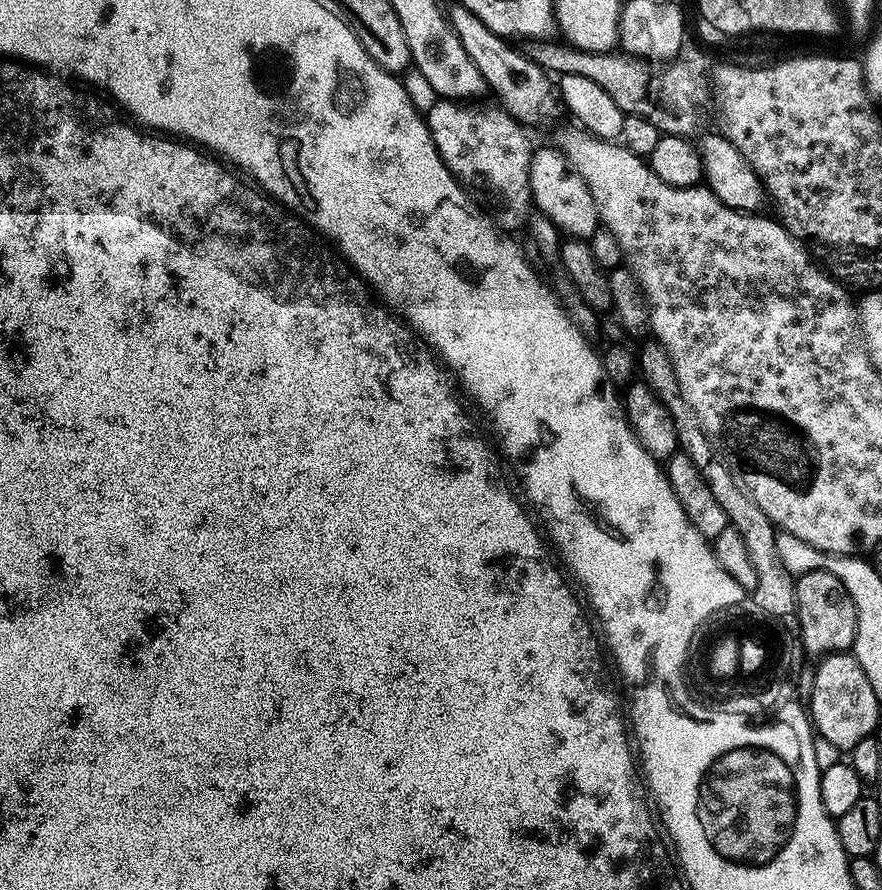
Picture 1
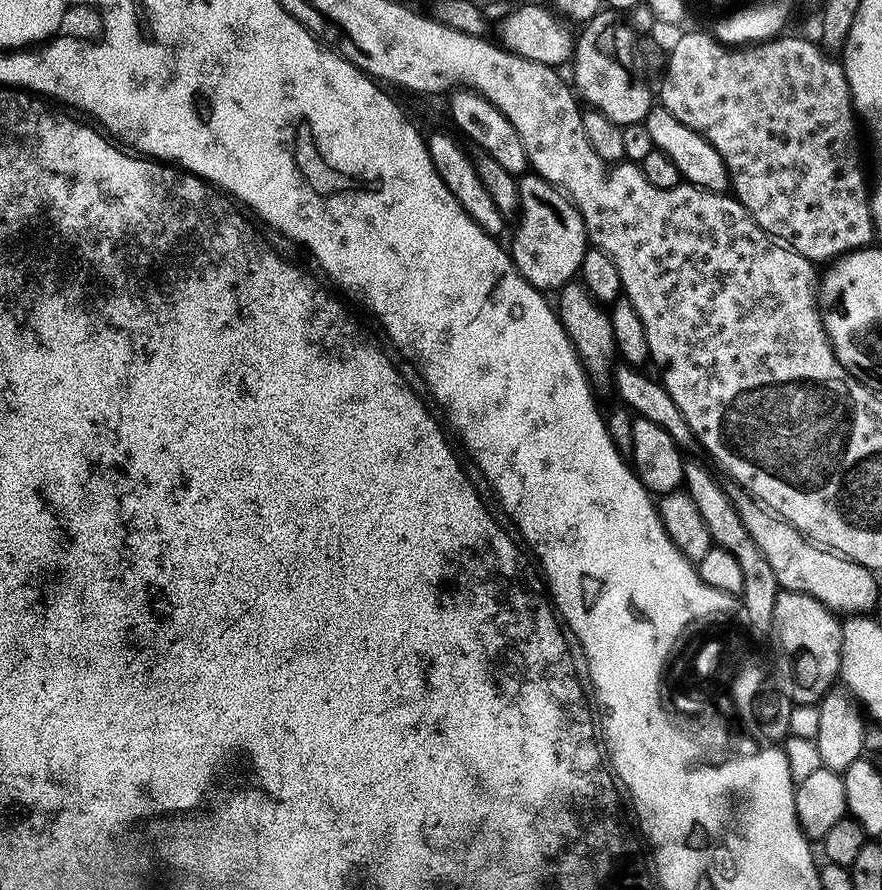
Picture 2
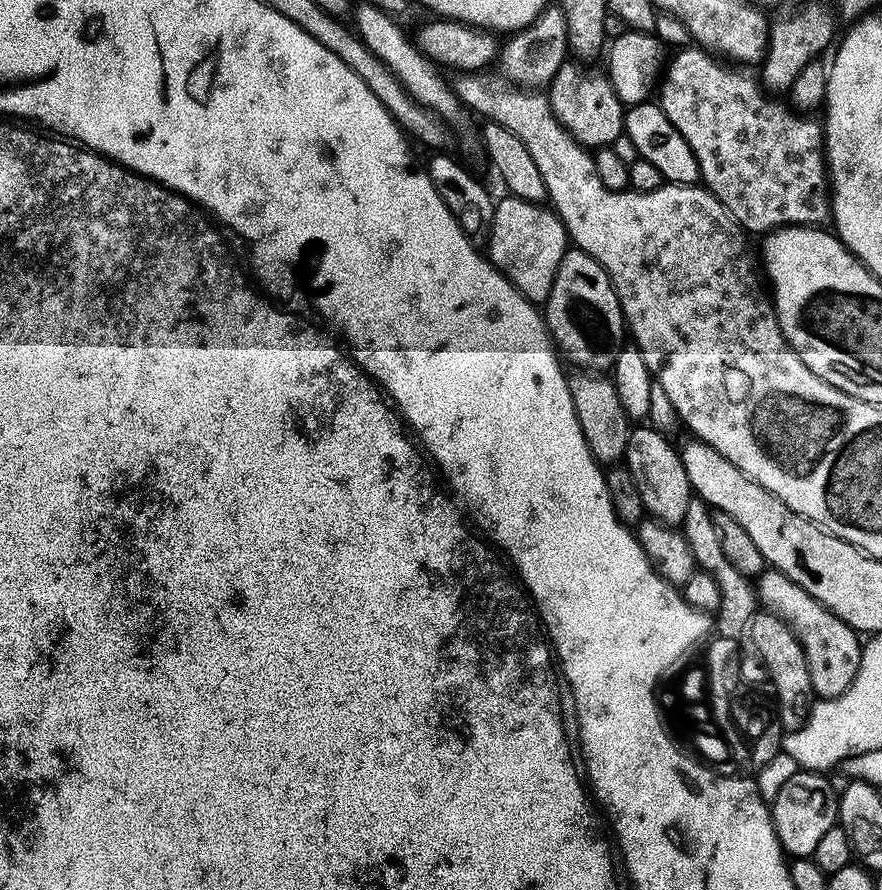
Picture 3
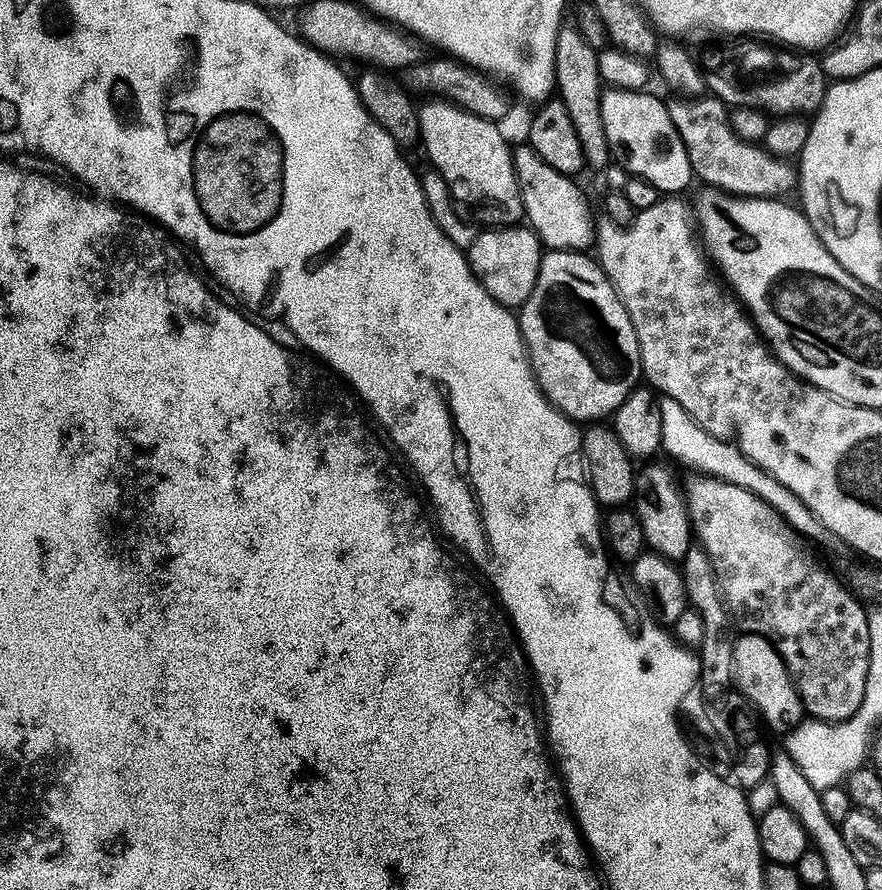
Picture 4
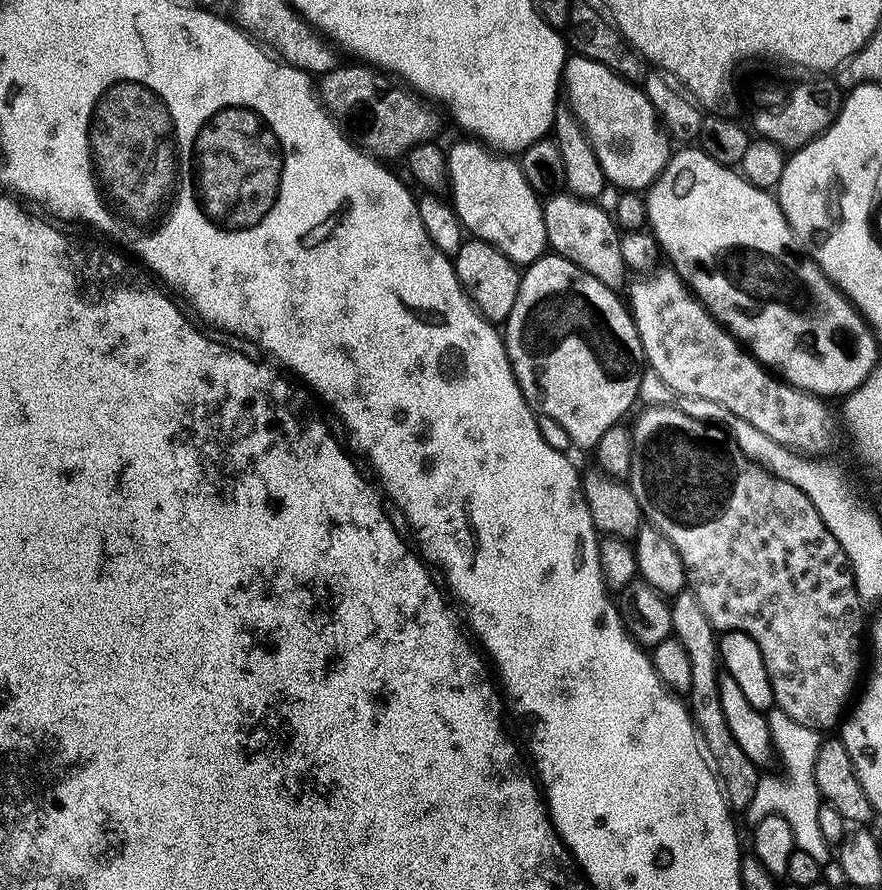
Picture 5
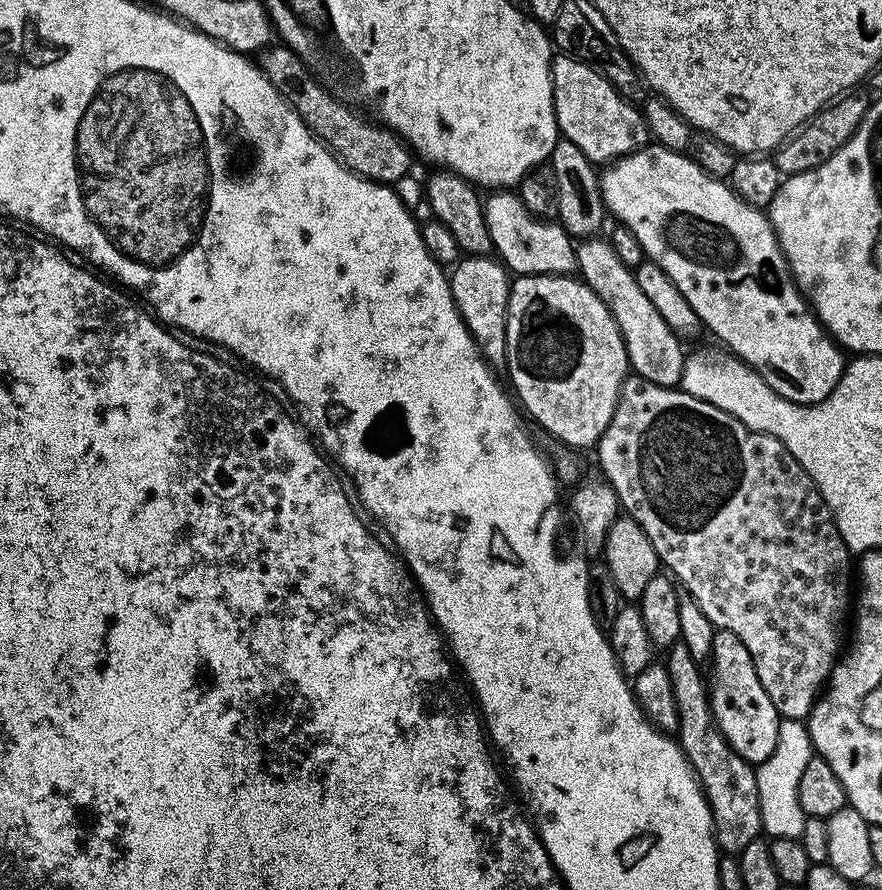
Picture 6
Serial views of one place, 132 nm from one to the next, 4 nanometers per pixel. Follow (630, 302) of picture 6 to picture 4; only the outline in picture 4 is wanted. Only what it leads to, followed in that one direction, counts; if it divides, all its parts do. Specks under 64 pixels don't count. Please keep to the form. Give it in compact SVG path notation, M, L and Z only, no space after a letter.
M521 146L512 148L514 174L518 190L522 194L524 220L535 232L541 245L548 250L588 250L596 238L596 224L592 220L592 208L582 189L571 176L563 176L554 166L546 166L534 149Z

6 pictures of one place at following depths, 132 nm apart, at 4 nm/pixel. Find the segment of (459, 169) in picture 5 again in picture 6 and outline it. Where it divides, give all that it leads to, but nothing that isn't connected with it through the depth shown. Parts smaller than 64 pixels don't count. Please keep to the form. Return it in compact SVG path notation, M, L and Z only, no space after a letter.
M496 190L492 196L483 201L484 217L486 226L490 230L490 238L495 255L499 257L505 268L522 276L551 276L553 274L572 274L577 271L576 244L573 237L562 227L559 222L552 224L548 220L539 220L532 216L533 209L520 199L519 195L512 190Z

